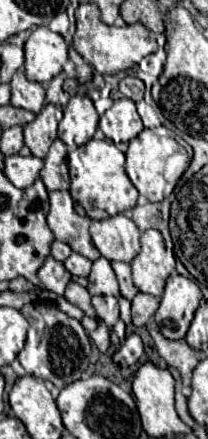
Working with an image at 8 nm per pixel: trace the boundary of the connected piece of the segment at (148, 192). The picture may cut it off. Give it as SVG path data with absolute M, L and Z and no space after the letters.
M159 126L159 128L153 128L153 130L143 130L139 136L135 136L131 142L129 142L129 150L127 150L127 162L125 162L125 172L129 176L129 180L133 182L133 186L137 188L137 192L141 196L145 196L149 202L161 202L165 198L165 176L163 176L163 170L165 170L165 162L167 158L179 148L177 140L175 140L175 134L171 130L167 130L165 126Z

